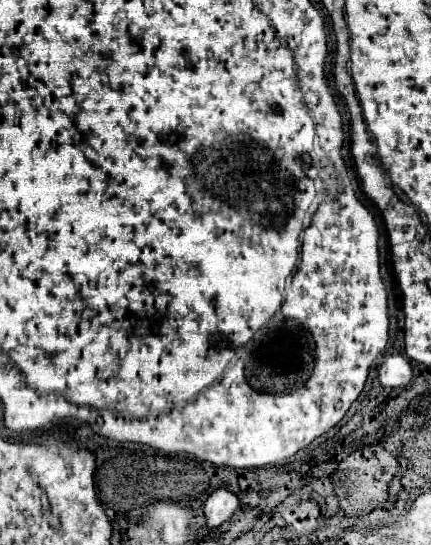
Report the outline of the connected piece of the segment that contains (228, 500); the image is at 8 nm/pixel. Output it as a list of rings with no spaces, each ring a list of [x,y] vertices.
[[[216,489],[204,503],[204,519],[208,529],[220,527],[228,521],[238,507],[238,497],[228,489]]]

